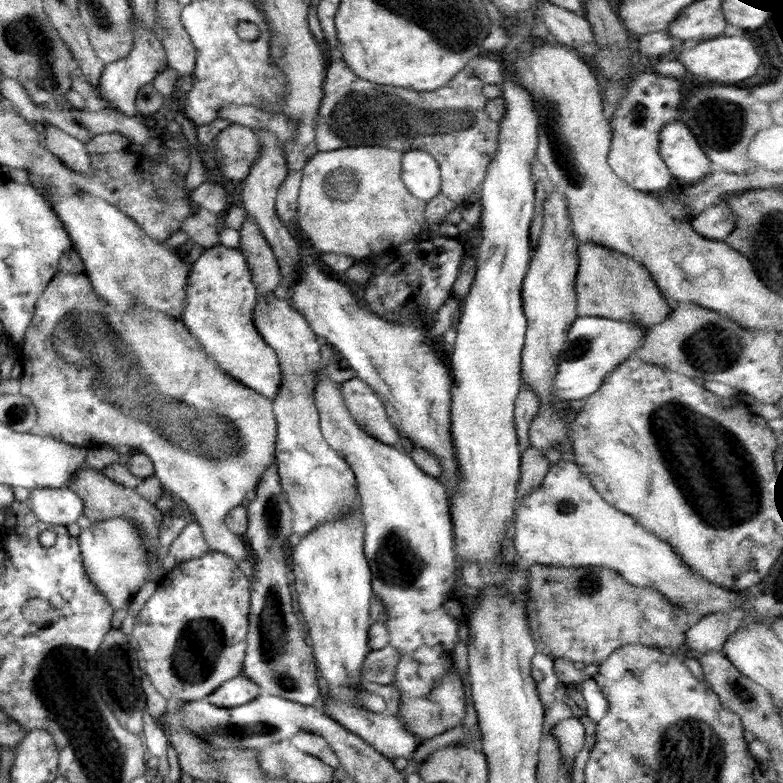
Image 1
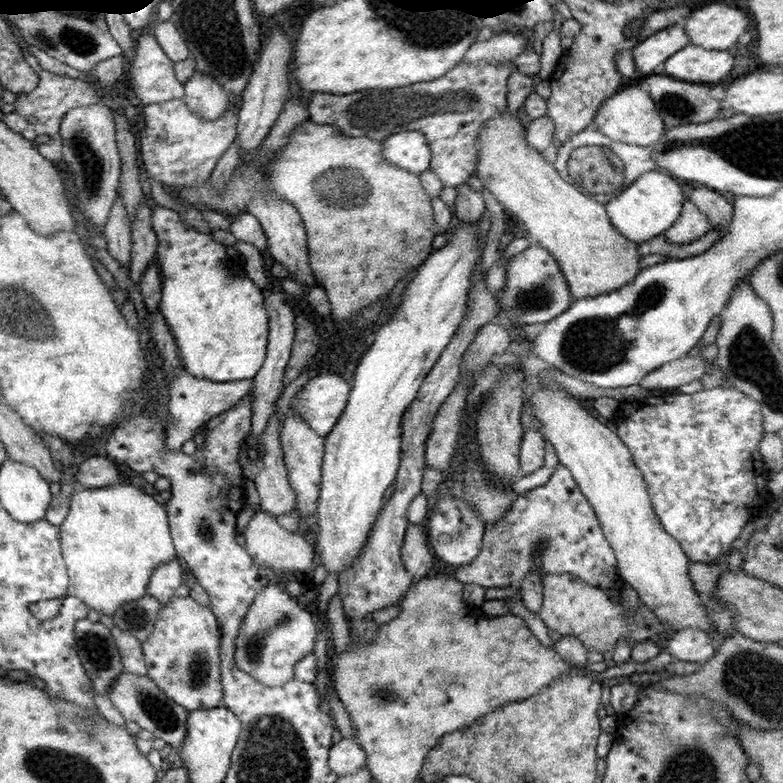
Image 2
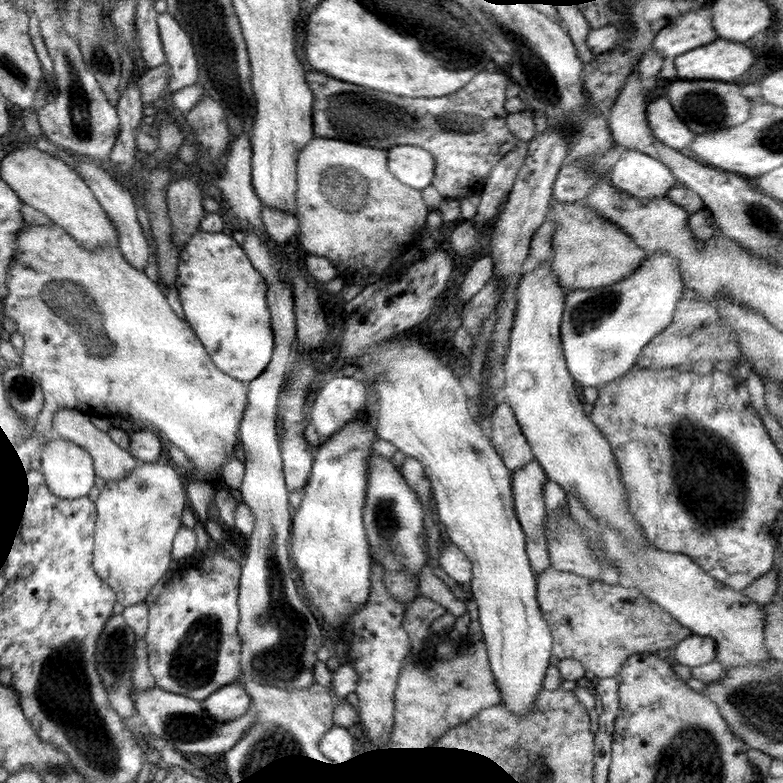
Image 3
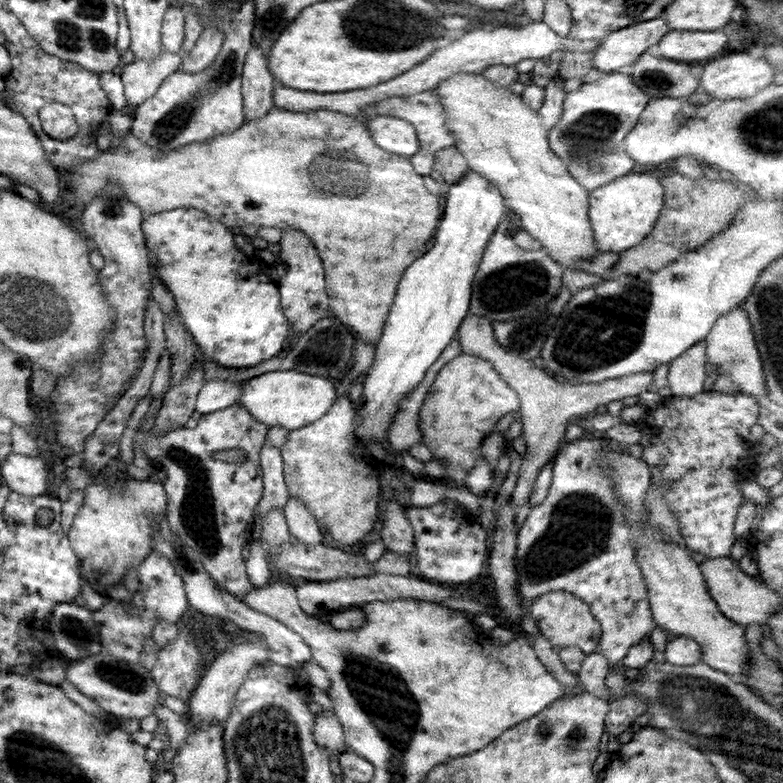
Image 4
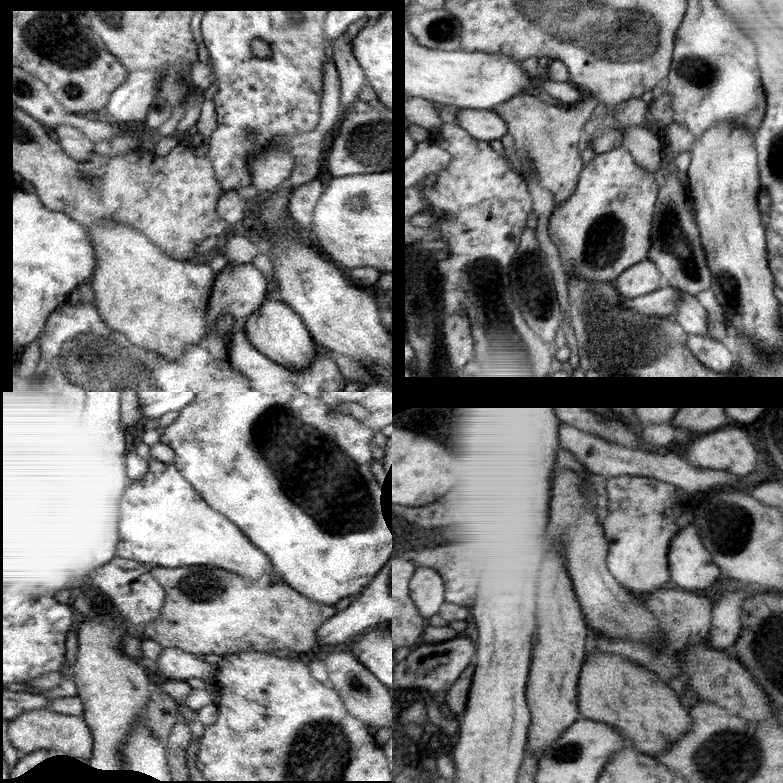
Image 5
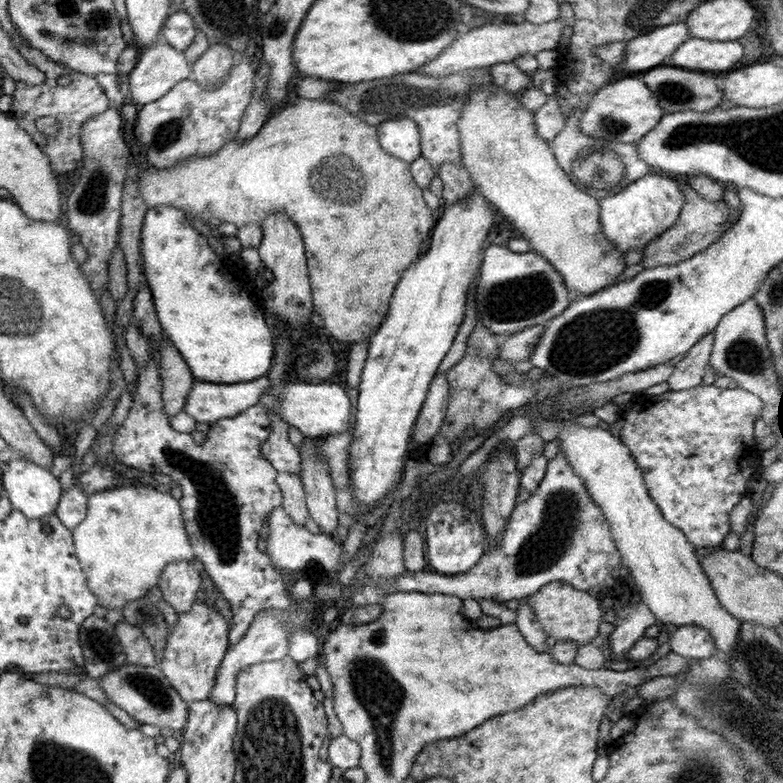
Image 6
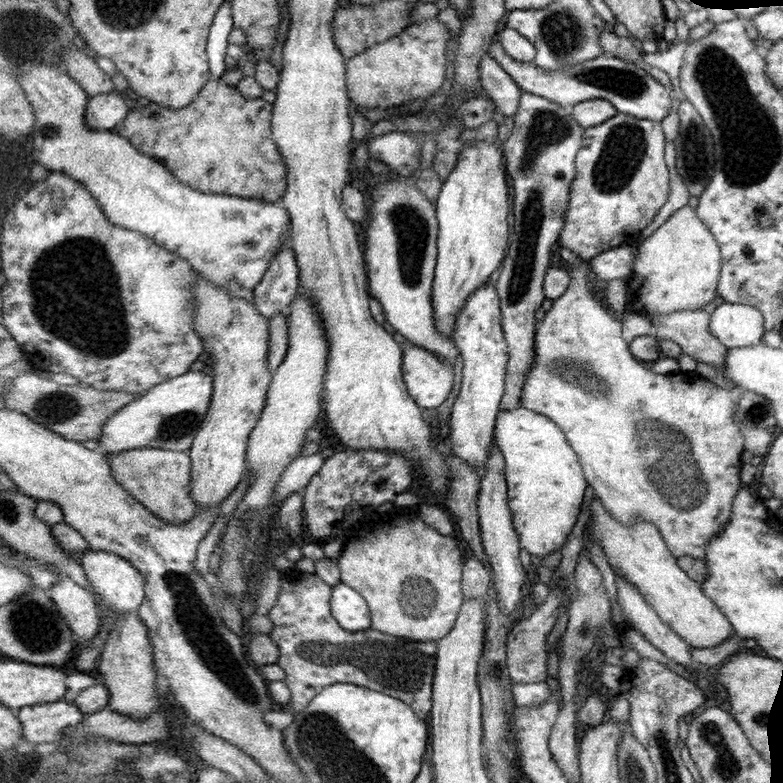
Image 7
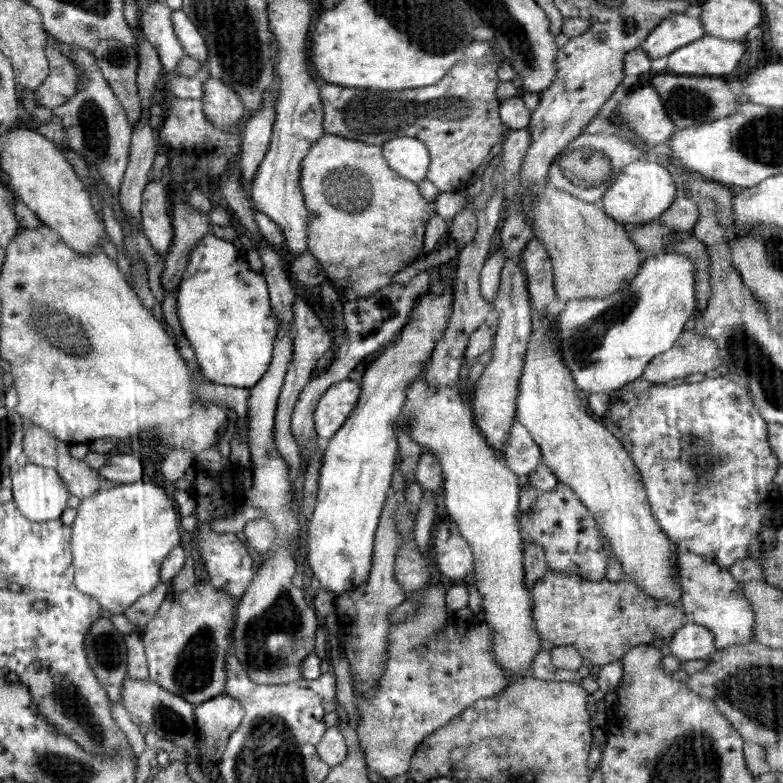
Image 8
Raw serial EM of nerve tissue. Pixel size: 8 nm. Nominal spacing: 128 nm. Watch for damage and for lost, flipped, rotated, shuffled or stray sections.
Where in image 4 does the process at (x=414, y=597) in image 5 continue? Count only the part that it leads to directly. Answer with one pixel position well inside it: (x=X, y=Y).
(x=394, y=136)

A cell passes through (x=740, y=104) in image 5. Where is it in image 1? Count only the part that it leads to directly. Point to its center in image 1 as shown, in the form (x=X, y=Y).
(x=318, y=487)

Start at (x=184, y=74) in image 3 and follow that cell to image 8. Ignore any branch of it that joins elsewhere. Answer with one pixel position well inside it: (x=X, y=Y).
(x=187, y=34)

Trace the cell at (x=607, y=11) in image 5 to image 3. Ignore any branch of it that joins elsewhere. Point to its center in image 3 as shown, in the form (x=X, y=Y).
(x=100, y=332)

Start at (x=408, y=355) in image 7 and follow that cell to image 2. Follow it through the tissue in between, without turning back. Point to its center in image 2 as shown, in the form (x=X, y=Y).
(x=320, y=400)

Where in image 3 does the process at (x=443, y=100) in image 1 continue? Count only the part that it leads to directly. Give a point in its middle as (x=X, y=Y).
(x=463, y=130)

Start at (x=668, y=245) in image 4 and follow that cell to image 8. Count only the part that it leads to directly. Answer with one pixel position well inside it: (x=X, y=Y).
(x=682, y=215)

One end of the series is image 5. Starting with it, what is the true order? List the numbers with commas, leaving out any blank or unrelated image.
5, 1, 7, 3, 8, 2, 6, 4

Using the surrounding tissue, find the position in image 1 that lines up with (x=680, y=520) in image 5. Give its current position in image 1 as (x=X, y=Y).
(x=679, y=121)

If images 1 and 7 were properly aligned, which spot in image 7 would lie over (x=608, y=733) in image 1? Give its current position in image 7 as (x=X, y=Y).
(x=209, y=17)

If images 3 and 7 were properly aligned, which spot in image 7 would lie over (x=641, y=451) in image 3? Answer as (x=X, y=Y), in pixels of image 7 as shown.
(x=146, y=323)

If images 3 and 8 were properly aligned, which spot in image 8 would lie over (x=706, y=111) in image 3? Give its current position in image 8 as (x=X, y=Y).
(x=702, y=111)

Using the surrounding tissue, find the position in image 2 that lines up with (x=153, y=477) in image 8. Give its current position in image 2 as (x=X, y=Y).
(x=139, y=479)

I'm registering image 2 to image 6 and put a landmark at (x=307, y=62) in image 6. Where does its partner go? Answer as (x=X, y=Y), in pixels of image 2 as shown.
(x=301, y=80)

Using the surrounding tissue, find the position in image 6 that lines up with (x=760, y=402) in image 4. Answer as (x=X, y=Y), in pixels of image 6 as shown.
(x=759, y=395)

